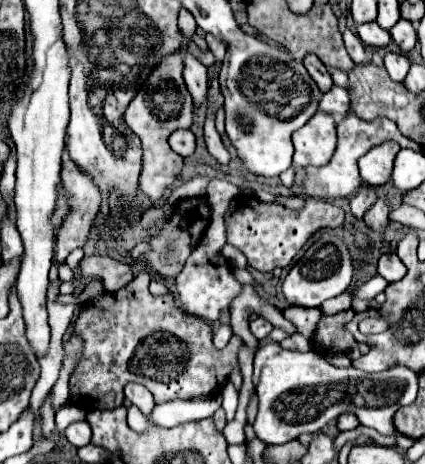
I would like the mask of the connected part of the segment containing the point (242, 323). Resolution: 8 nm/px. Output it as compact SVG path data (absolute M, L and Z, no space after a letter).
M242 286L240 296L232 302L230 306L230 314L232 314L232 328L234 334L242 338L243 342L250 347L257 347L259 341L251 334L249 329L248 317L250 312L256 312L258 316L266 318L274 328L284 330L288 336L296 334L298 330L294 330L294 326L282 316L282 312L274 306L270 306L268 302L260 300L260 296L256 294L256 290L252 286Z

